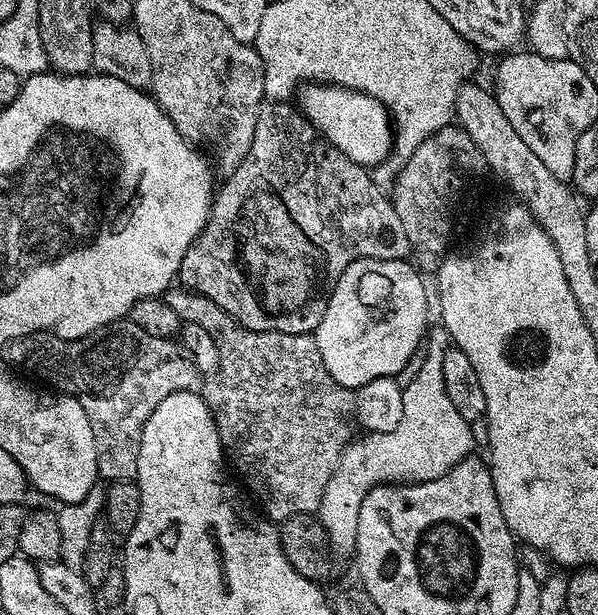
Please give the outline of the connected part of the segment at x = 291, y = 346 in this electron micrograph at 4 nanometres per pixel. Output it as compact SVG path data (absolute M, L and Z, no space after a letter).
M172 287L162 294L162 298L165 303L169 303L169 307L173 307L173 311L179 313L180 318L186 319L194 325L205 327L205 331L209 331L213 335L213 339L221 351L217 378L219 377L220 383L223 384L223 393L221 390L215 389L211 393L212 398L210 397L214 405L215 426L223 444L226 460L233 466L234 472L236 469L247 480L248 487L259 496L259 501L263 504L264 509L262 512L275 523L285 522L293 515L315 513L321 503L321 497L325 495L325 487L329 487L329 479L333 479L333 471L340 461L340 456L353 437L351 434L353 423L350 417L354 414L354 392L337 383L333 379L333 375L329 375L329 371L325 371L325 359L321 359L321 351L317 347L314 336L310 333L262 333L247 329L244 325L235 322L224 309L217 307L217 303L213 303L213 299L200 293L192 293L186 287Z

